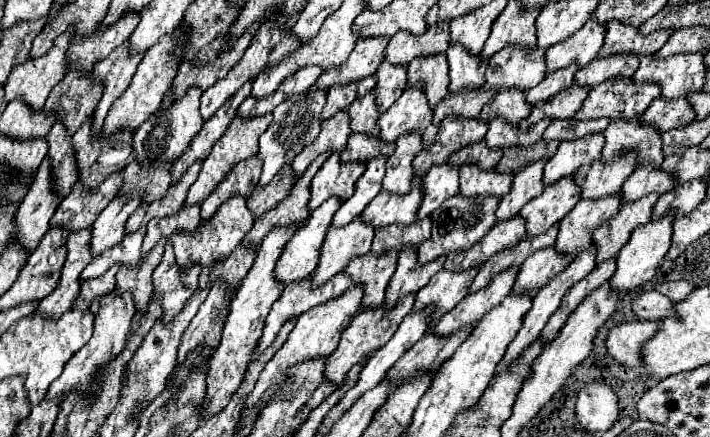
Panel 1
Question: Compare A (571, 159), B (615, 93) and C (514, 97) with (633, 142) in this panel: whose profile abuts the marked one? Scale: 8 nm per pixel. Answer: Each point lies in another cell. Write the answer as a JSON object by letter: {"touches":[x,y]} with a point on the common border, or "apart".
{"A":{"touches":[603,143]},"B":{"touches":[626,118]},"C":"apart"}

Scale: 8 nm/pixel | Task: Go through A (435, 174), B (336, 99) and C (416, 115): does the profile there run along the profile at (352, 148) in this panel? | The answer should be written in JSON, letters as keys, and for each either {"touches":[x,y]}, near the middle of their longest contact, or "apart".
{"A":"apart","B":"apart","C":{"touches":[385,141]}}

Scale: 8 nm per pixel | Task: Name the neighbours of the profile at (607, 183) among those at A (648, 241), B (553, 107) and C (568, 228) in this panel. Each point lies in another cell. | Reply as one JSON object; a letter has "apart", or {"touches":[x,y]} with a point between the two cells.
{"A":"apart","B":"apart","C":{"touches":[599,197]}}

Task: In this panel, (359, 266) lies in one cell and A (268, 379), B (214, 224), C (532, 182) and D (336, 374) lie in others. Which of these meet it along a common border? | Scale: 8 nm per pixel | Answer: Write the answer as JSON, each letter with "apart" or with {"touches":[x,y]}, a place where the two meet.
{"A":{"touches":[363,292]},"B":"apart","C":"apart","D":{"touches":[373,307]}}

